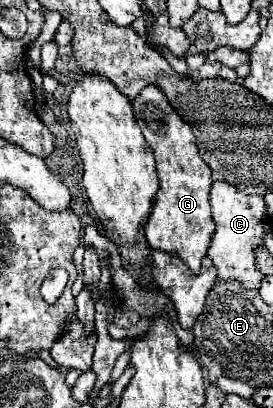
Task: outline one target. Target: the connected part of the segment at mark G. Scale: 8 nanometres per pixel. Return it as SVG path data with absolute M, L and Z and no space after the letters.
M148 85L142 93L132 101L136 121L146 137L146 143L152 147L156 157L156 169L160 177L160 189L156 193L156 201L152 213L146 221L144 233L152 249L174 251L182 257L182 261L194 271L200 271L200 261L206 255L210 235L214 231L214 223L210 217L210 167L198 153L196 137L192 127L172 109L168 99L164 97L158 85Z

